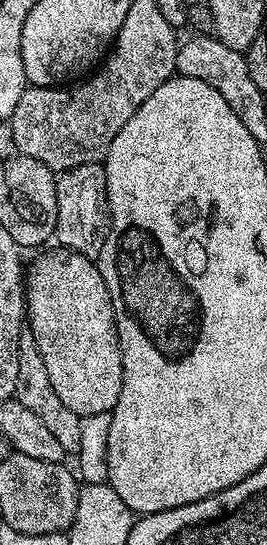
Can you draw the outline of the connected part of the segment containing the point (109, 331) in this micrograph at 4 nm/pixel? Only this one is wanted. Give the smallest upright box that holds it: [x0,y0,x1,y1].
[25,247,123,417]

